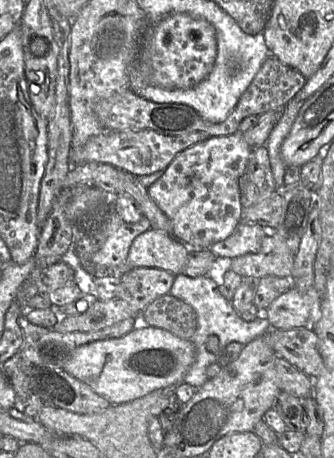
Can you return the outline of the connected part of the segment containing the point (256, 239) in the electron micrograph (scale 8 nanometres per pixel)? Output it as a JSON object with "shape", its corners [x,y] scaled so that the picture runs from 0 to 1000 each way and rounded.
{"shape":[[[722,483],[683,520],[635,533],[626,546],[650,563],[686,566],[746,552],[772,552],[793,515],[787,496],[778,491]]]}

